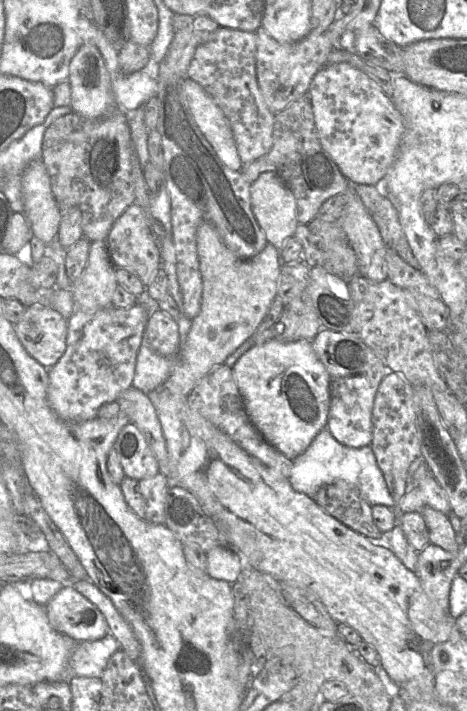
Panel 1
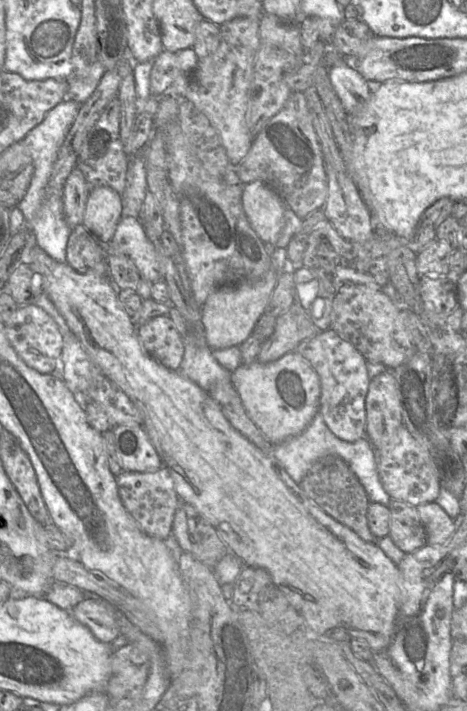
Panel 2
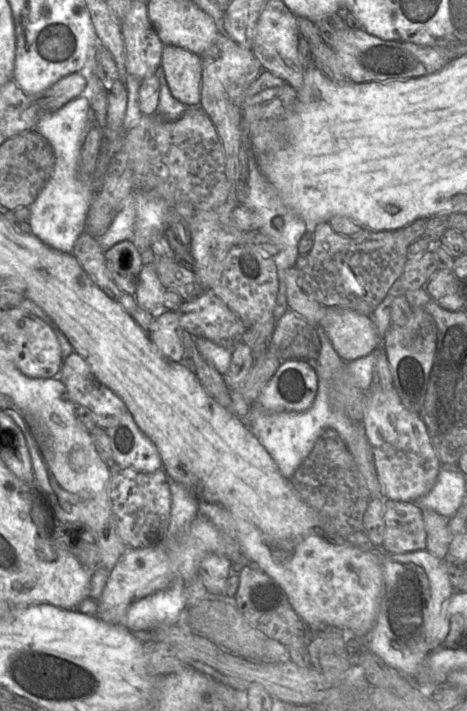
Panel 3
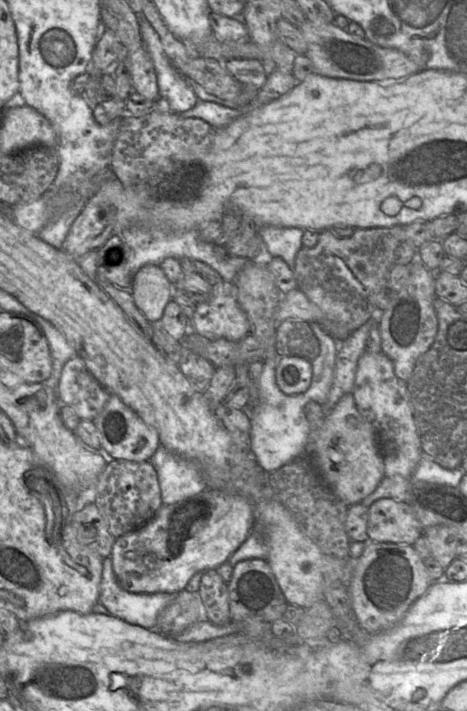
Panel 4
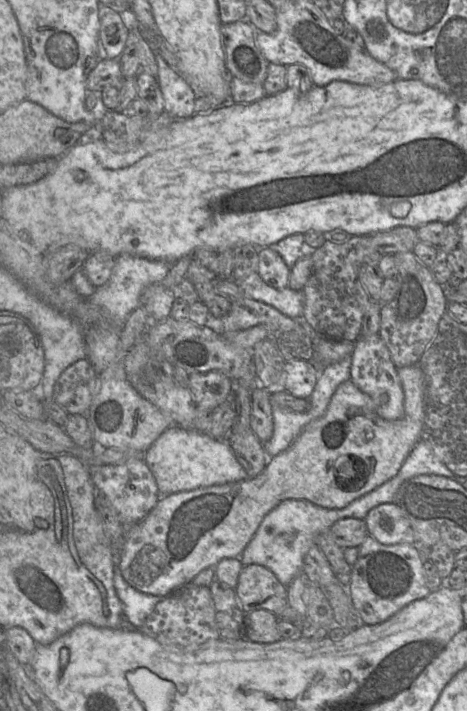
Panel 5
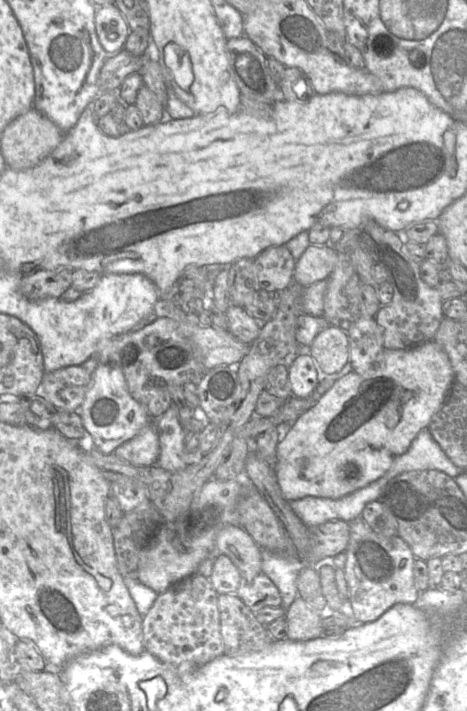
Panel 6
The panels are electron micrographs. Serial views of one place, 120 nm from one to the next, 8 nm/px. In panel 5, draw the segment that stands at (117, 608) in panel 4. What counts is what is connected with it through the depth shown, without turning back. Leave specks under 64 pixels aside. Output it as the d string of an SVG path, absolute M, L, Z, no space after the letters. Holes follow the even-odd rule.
M114 558L114 587L123 608L125 623L139 629L155 606L166 596L156 596L132 587L123 577L118 560Z

